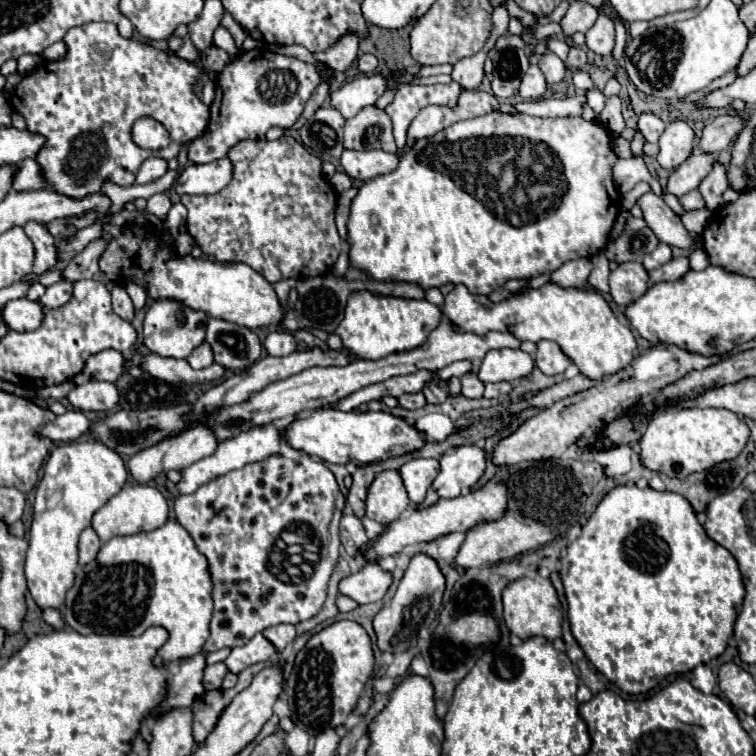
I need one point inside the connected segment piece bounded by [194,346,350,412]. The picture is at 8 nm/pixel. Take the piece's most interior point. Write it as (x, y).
(233, 390)

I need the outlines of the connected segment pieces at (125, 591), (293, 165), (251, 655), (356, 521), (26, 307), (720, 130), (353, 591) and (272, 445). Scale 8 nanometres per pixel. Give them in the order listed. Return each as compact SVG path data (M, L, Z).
M168 518L164 526L152 532L140 532L132 536L116 536L106 542L96 560L88 566L76 570L74 586L66 592L64 620L80 634L130 634L138 636L148 626L164 626L170 634L168 642L160 648L154 664L172 662L178 656L194 656L200 652L212 618L212 576L208 570L208 560L198 552L192 536L176 520Z
M290 134L278 140L242 140L236 144L228 158L234 164L234 178L226 188L210 196L182 196L182 204L188 208L186 226L196 244L206 256L218 262L244 262L260 272L270 284L286 278L310 278L332 272L332 266L342 252L342 238L336 232L336 190L322 176L320 158L308 154L308 150L296 142Z
M256 634L248 644L232 648L232 654L226 658L226 666L230 672L238 674L252 664L268 662L274 652L276 652L274 644L270 644L270 640L266 640L262 634Z
M346 510L340 520L340 542L350 556L356 556L358 550L368 542L362 520L354 516L350 510Z
M28 298L12 300L2 308L4 324L16 332L36 330L42 324L42 316L44 316L42 306L38 302L28 300Z
M724 114L714 118L712 122L706 124L700 146L706 152L722 152L724 148L730 146L730 142L736 140L736 136L746 128L748 120L736 114Z
M372 562L364 570L344 578L340 582L340 594L350 596L358 604L370 604L382 600L392 584L392 572L384 570L380 564Z
M268 424L268 426L262 426L262 428L252 428L250 432L242 432L242 436L234 438L234 440L226 440L222 444L218 444L218 450L210 456L210 458L202 458L198 462L194 462L190 468L182 470L182 480L178 482L178 490L180 494L192 494L196 492L200 486L208 484L210 480L234 470L234 468L242 468L250 462L258 462L258 460L264 460L272 454L278 454L278 448L280 448L280 434L282 430L278 430L274 424Z

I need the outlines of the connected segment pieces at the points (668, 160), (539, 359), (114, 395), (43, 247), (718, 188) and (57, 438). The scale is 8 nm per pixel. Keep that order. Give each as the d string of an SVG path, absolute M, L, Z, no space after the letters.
M682 120L670 122L660 138L660 154L658 154L660 166L670 172L678 168L692 154L692 144L694 144L692 128Z
M552 340L538 342L538 350L536 350L536 356L534 356L534 362L548 376L558 376L572 364L572 360L562 352L562 348L556 342L552 342Z
M86 382L68 392L68 402L82 412L106 412L118 402L118 390L112 382Z
M26 224L24 228L26 236L32 240L34 244L34 252L36 252L36 258L34 258L34 274L42 276L48 268L52 268L56 264L56 242L52 238L52 234L46 230L44 224Z
M718 162L714 164L712 172L702 180L702 184L698 186L704 202L706 202L706 208L708 210L718 210L720 206L724 206L724 190L728 188L728 178L726 178L726 168Z
M68 410L62 416L56 416L52 422L48 422L46 426L42 426L42 430L38 432L42 438L52 440L54 444L58 442L74 442L80 436L84 436L88 432L90 420L76 410Z

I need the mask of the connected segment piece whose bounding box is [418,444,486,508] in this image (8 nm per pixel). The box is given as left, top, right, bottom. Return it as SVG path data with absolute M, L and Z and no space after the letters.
M474 444L458 446L440 458L440 474L432 482L428 496L418 508L426 508L440 498L456 498L470 490L486 470L486 450Z

